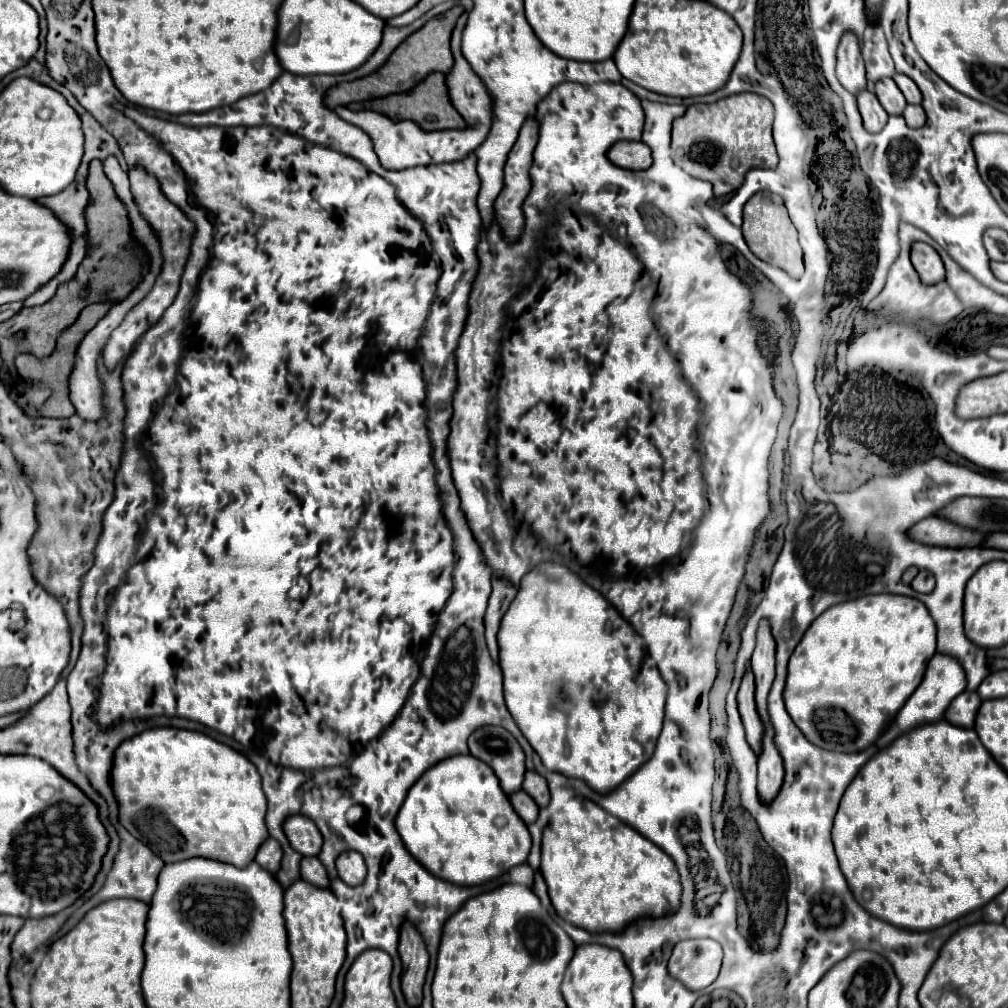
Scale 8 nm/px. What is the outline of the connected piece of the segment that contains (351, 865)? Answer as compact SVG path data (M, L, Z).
M354 850L340 854L336 860L336 868L338 868L340 880L344 880L348 886L358 886L366 878L364 858L362 858L362 854L358 854Z

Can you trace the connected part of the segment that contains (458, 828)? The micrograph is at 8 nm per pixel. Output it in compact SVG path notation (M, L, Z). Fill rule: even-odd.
M470 754L446 758L420 776L420 780L410 788L396 816L396 830L402 836L406 848L412 852L412 856L424 868L428 868L428 872L460 886L484 884L492 878L502 876L510 868L524 864L532 846L532 838L526 824L520 820L520 816L516 816L492 768L488 768L488 764L476 760Z

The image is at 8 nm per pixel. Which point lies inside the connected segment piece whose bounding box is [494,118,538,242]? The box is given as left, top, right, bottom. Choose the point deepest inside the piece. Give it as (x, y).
(516, 178)

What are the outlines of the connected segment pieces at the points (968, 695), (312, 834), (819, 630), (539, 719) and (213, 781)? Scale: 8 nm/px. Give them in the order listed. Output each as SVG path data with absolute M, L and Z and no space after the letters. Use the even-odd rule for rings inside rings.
M964 690L960 696L956 696L956 700L952 700L952 704L948 706L944 718L950 724L962 726L962 728L972 728L980 704L982 704L982 700L980 700L980 696L976 692Z
M298 814L298 816L290 816L284 822L284 832L292 844L292 848L296 852L300 852L302 856L318 856L322 850L322 834L316 828L316 824Z
M878 594L842 602L828 608L824 616L818 616L796 646L788 664L788 680L784 690L786 710L812 744L834 752L866 750L880 736L884 724L894 720L910 694L918 688L926 664L934 652L936 624L920 600Z
M552 562L538 564L532 572L528 572L520 582L520 588L518 588L514 602L510 604L506 616L502 618L502 626L498 632L498 644L500 644L500 668L504 672L506 706L508 706L510 714L514 716L516 724L520 726L522 734L528 738L532 748L540 754L542 764L548 770L558 772L558 774L568 776L568 778L584 780L594 792L608 794L614 788L618 788L628 776L632 776L646 760L650 760L650 756L656 748L656 740L658 740L660 730L662 730L666 684L660 678L660 674L656 672L656 668L646 666L648 668L648 674L646 674L646 668L642 666L644 656L646 656L644 640L638 636L638 632L632 628L632 624L628 624L628 620L624 620L620 616L620 612L616 612L616 608L612 608L612 604L608 604L608 600L600 592L590 588L586 582L582 582L574 572L570 572L562 564L552 564Z
M152 728L126 740L114 756L112 788L120 802L120 822L124 828L166 864L202 856L244 868L268 838L264 790L256 766L246 756L202 732Z

